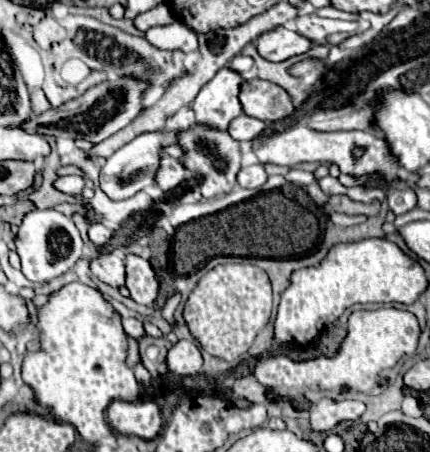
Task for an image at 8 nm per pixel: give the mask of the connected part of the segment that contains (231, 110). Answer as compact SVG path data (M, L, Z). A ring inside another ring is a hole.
M223 67L219 73L201 87L193 101L199 125L209 125L219 131L227 131L229 123L243 113L239 103L241 75Z

